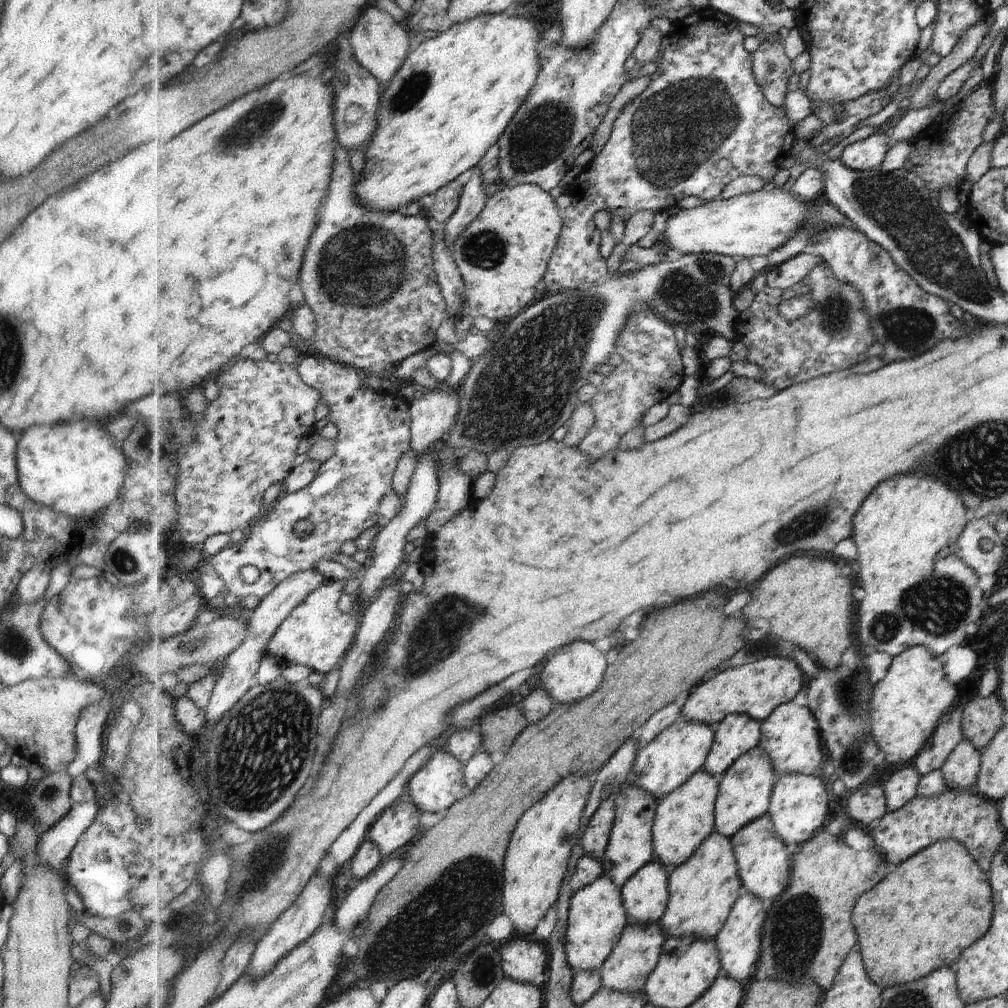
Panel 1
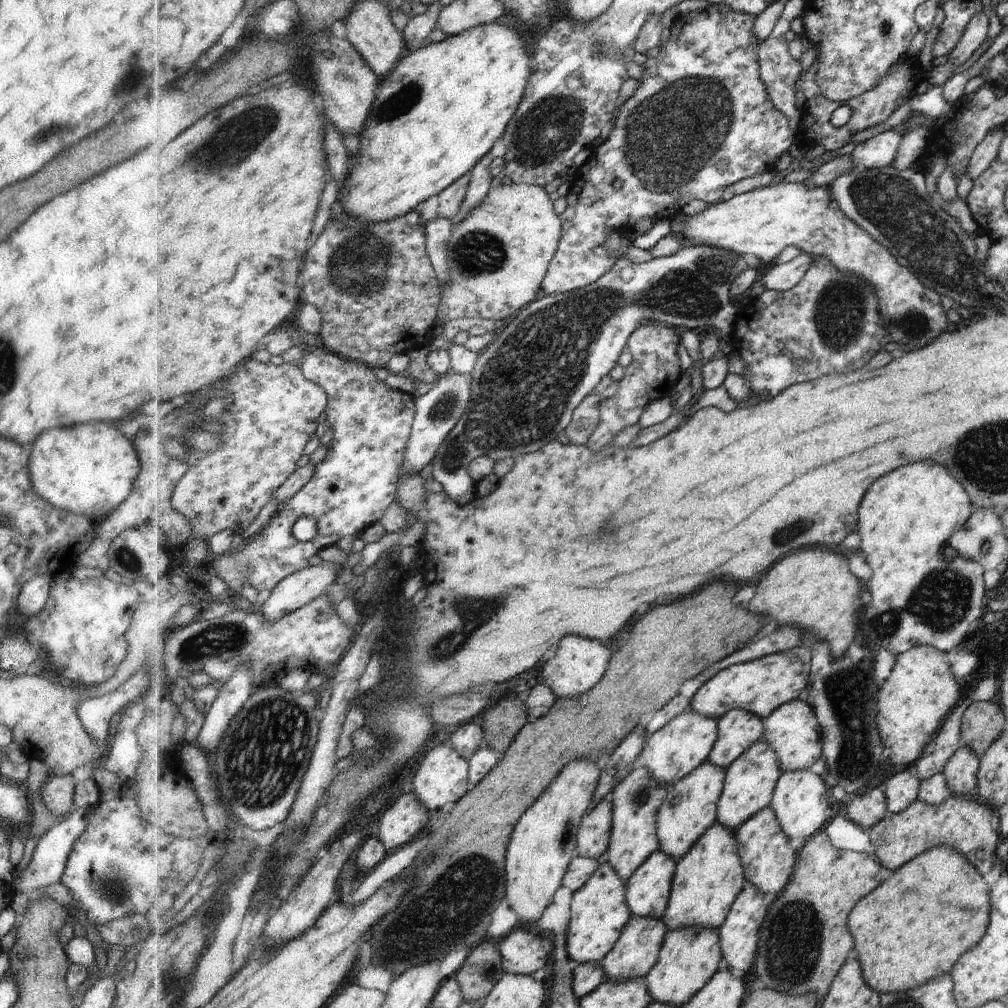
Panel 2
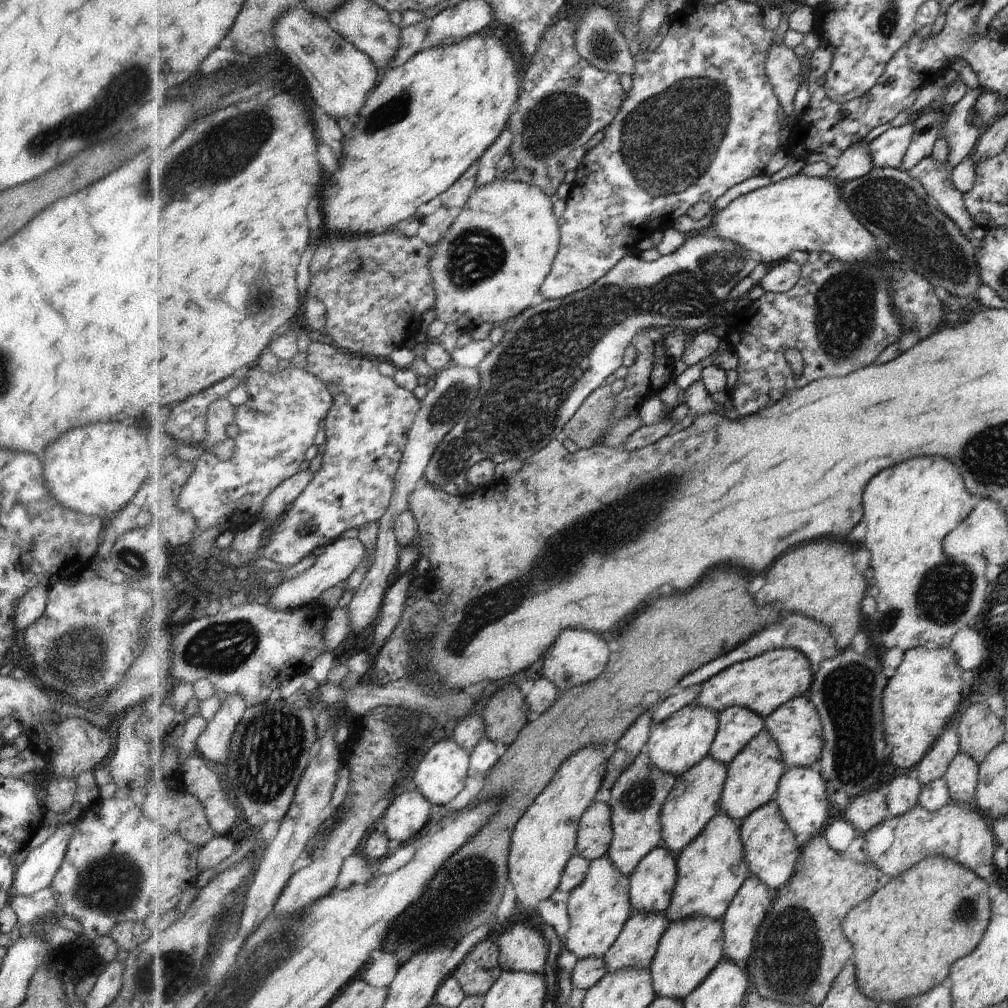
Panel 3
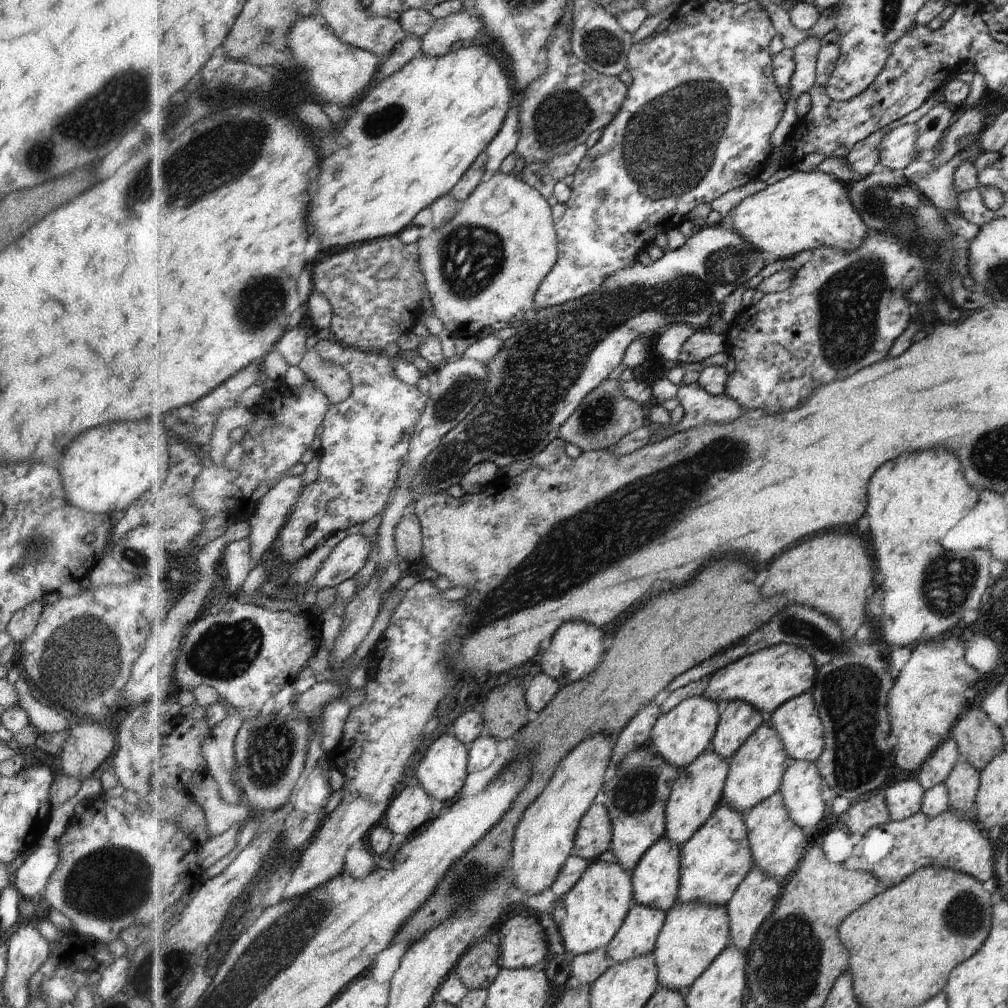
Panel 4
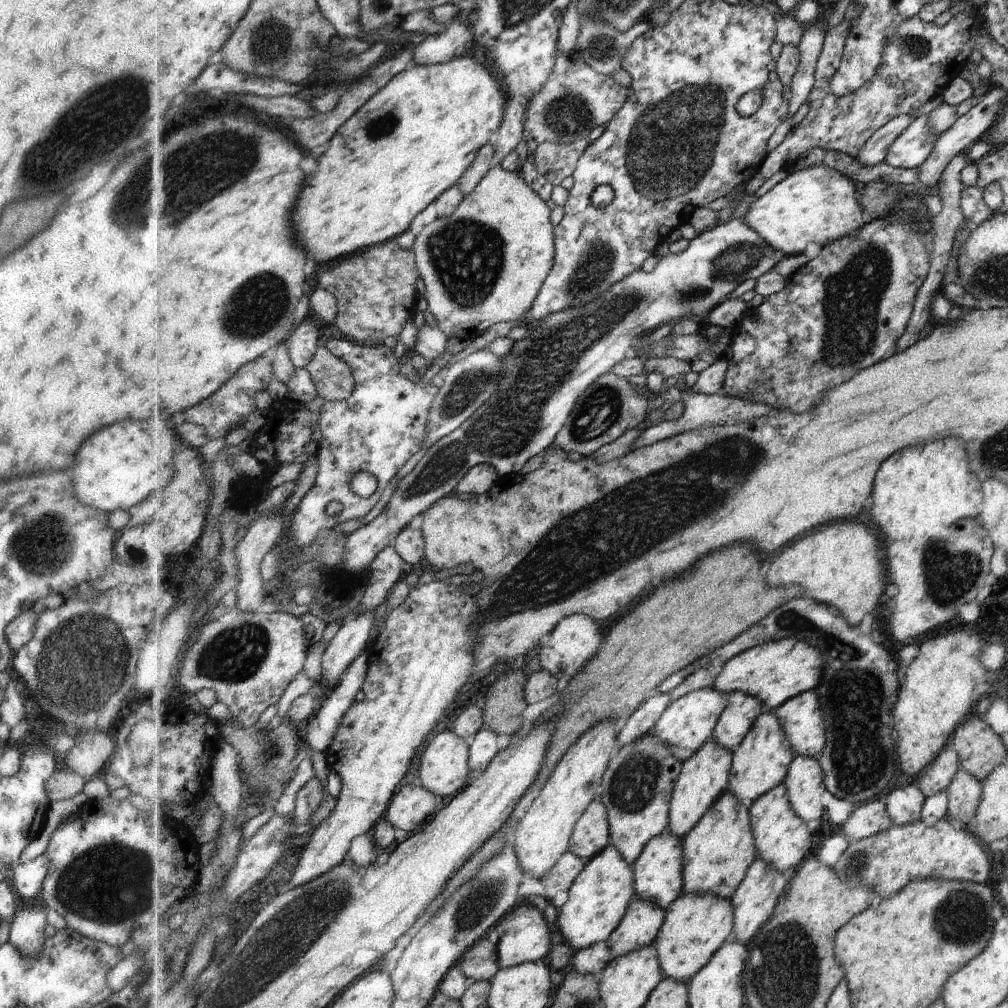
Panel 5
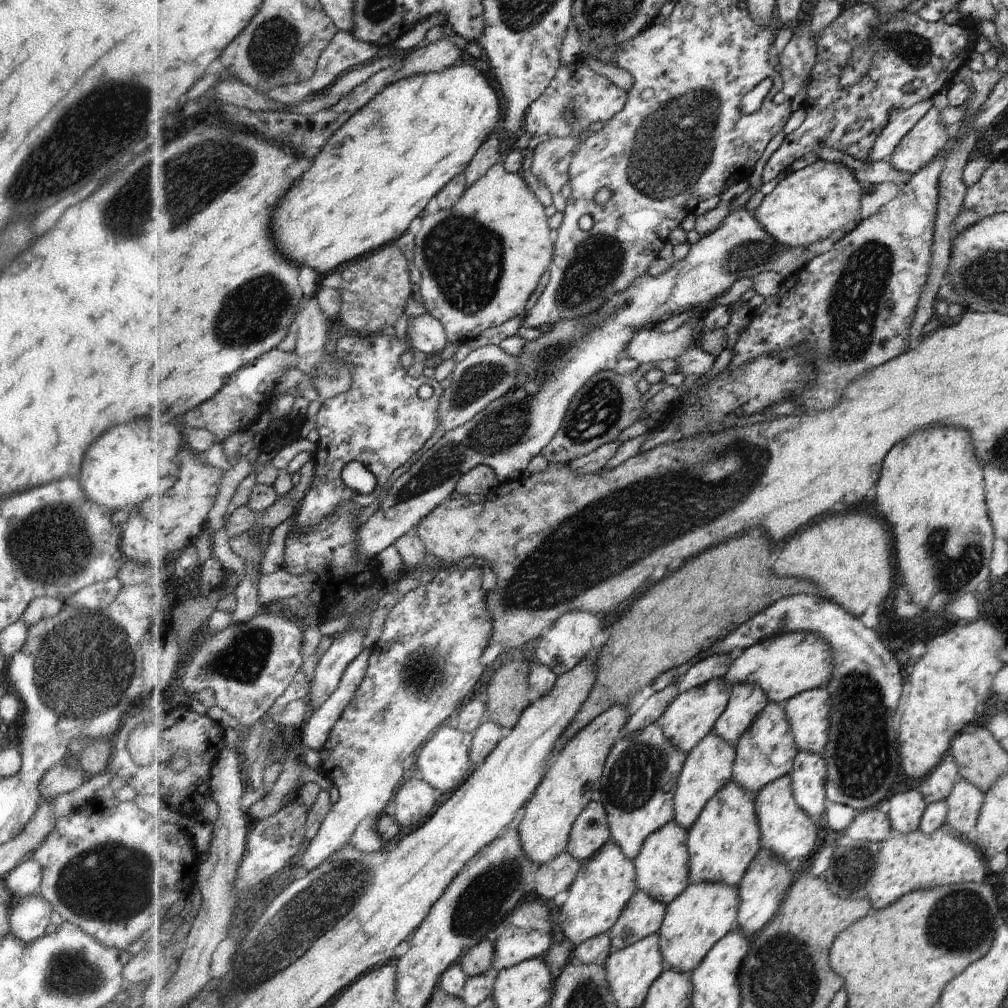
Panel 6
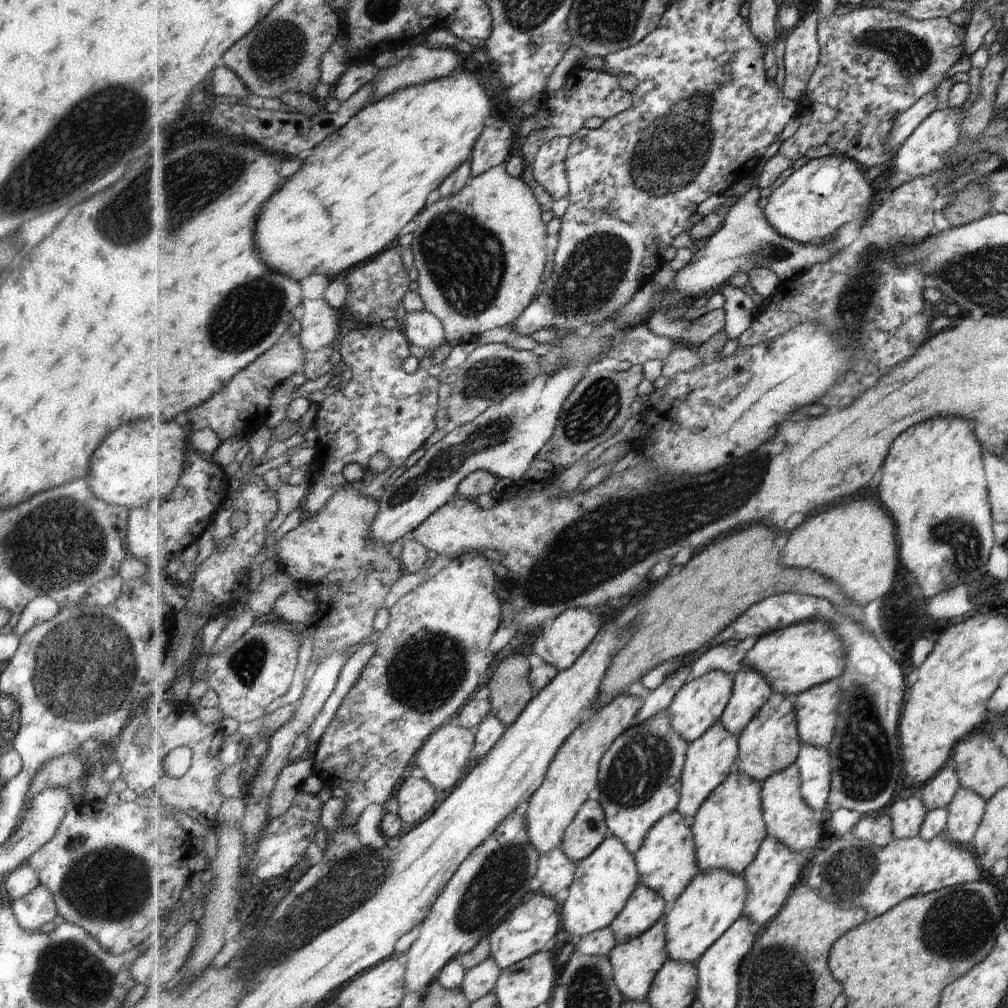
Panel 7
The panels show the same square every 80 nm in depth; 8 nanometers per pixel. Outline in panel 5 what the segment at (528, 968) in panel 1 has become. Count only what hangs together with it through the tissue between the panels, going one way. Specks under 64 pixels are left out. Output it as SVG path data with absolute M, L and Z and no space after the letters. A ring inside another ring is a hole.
M520 904L494 928L500 934L497 943L497 964L499 964L500 968L514 968L524 963L536 962L551 954L554 943L553 939L551 939L553 930L549 930L549 924L543 918L539 908Z

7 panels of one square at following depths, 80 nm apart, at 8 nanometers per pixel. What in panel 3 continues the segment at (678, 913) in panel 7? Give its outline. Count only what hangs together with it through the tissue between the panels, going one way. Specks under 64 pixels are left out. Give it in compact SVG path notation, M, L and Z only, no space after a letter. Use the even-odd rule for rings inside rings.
M687 917L671 922L660 940L657 954L653 959L652 972L654 987L659 995L684 1000L710 975L710 972L725 958L726 938L723 919L713 917Z

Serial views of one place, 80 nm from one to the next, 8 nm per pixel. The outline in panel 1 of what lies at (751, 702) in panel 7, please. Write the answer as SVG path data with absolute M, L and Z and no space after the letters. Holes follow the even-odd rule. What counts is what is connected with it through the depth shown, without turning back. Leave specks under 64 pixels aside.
M730 714L714 727L715 742L706 760L712 775L722 776L743 754L760 746L762 722L748 714Z

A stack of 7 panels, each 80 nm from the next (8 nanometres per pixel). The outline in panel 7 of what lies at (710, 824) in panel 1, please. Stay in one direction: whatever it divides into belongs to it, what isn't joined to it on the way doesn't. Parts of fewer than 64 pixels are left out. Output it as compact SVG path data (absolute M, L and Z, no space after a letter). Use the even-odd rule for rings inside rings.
M719 721L710 730L707 730L701 739L690 744L682 777L681 801L677 808L685 820L693 820L703 804L710 799L711 794L725 782L727 776L730 776L735 769L740 754L738 740L739 738L735 737Z

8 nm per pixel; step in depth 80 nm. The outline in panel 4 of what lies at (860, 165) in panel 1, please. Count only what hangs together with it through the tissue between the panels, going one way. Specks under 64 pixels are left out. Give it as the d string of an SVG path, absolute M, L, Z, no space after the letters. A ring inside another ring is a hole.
M917 122L894 128L882 141L880 162L887 169L903 170L913 161L924 158L918 147L919 125Z

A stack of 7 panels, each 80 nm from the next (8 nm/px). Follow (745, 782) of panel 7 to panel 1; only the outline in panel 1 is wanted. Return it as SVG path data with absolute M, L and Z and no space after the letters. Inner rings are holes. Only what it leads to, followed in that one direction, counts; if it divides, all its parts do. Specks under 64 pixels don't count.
M715 830L686 863L672 868L670 903L659 924L668 938L693 935L713 939L722 931L735 903L745 892L732 840Z

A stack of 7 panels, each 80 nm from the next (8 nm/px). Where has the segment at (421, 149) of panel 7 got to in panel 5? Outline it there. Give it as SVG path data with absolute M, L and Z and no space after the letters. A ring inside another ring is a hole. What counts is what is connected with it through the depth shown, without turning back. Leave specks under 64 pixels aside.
M457 56L453 58L451 62L445 62L444 64L417 64L405 72L401 72L398 76L395 76L385 88L381 88L378 94L375 94L360 110L357 112L336 134L331 140L329 148L319 158L319 170L316 170L317 174L311 174L307 176L307 182L305 182L305 198L303 198L303 192L299 194L297 198L297 206L295 206L295 212L291 216L291 222L293 222L293 228L295 228L295 238L297 238L297 244L309 252L309 256L313 256L321 266L329 266L331 260L341 260L353 252L359 252L363 248L369 248L369 246L375 246L386 241L391 241L395 237L404 234L409 230L411 222L415 220L417 214L421 214L424 208L427 208L429 204L435 203L439 196L442 196L449 188L457 186L462 180L465 172L468 172L471 166L477 160L479 152L495 141L499 128L503 124L505 118L505 110L507 106L507 92L501 90L499 82L497 82L498 74L490 72L489 66L485 68L483 62L479 63L472 59L472 56Z

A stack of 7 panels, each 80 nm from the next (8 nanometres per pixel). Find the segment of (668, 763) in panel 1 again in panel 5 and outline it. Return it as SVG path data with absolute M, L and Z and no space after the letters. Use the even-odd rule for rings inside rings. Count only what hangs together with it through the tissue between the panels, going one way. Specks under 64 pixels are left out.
M715 688L687 694L679 698L677 702L672 702L651 734L657 736L667 746L667 750L684 764L695 756L707 742L714 739L715 728L726 710L727 702L728 696L717 692Z

